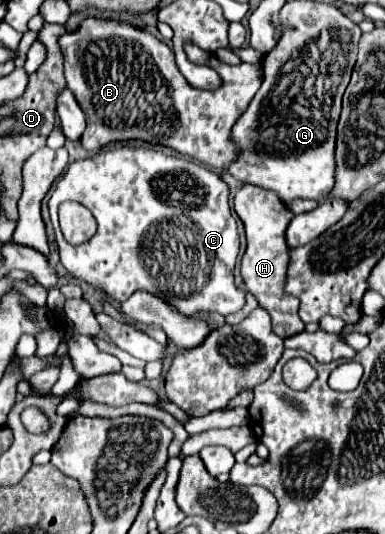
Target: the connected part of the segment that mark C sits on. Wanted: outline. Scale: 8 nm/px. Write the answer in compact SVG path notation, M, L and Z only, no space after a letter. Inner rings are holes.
M119 144L93 158L73 162L49 198L48 207L61 264L75 278L103 288L109 298L123 302L133 290L143 288L155 296L163 296L163 300L171 300L171 304L175 304L179 312L187 312L187 316L203 312L219 312L227 316L245 306L245 294L239 294L233 284L239 236L235 218L229 210L229 186L215 172L195 160L165 154L159 146L131 148ZM67 200L83 204L97 220L95 236L79 246L67 243L56 217L59 205Z

